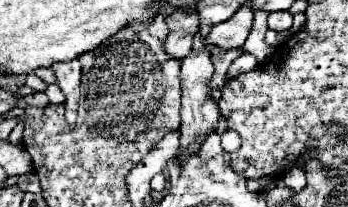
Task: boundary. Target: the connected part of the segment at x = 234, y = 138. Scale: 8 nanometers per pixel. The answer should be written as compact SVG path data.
M225 131L223 135L221 135L221 145L223 145L223 149L225 149L225 153L235 153L239 147L241 147L241 137L239 137L239 133L235 133L235 131Z

